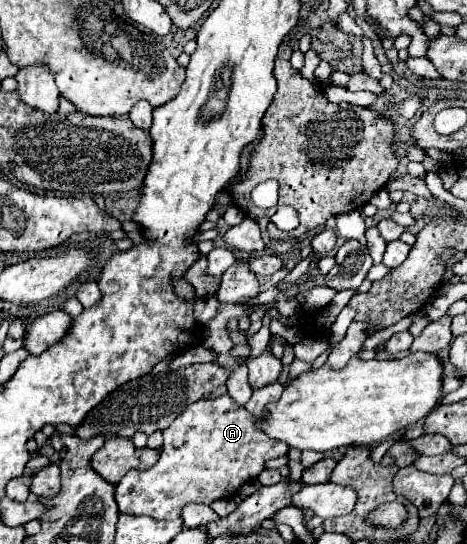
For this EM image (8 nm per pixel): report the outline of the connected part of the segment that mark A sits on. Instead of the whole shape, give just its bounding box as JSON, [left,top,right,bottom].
[114,394,288,520]

